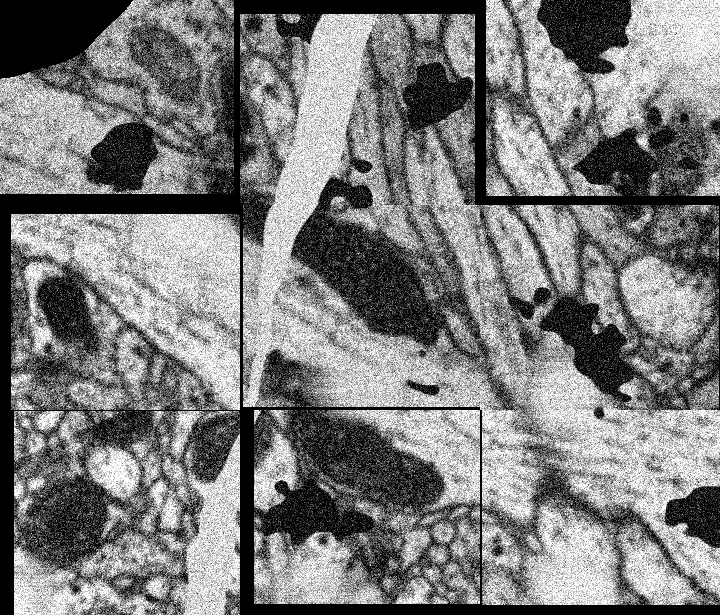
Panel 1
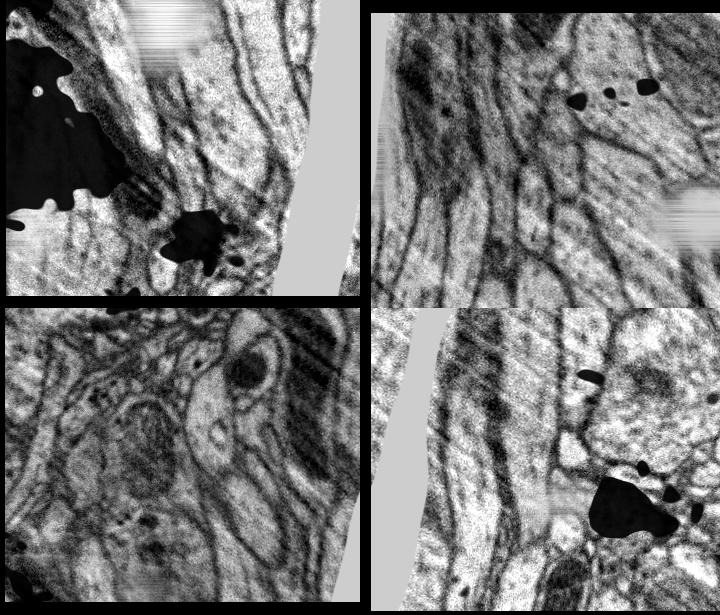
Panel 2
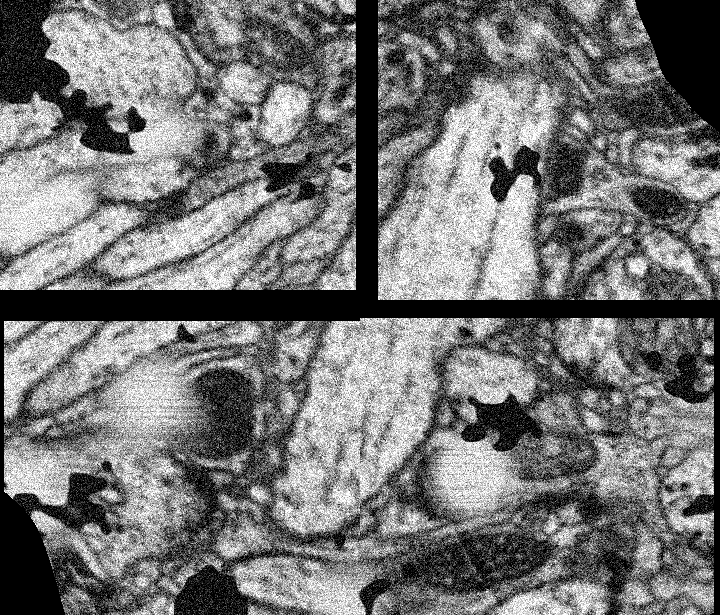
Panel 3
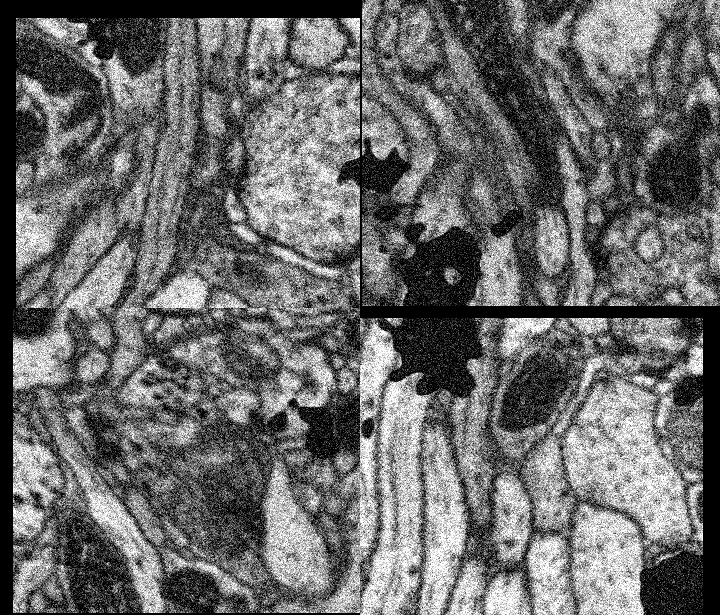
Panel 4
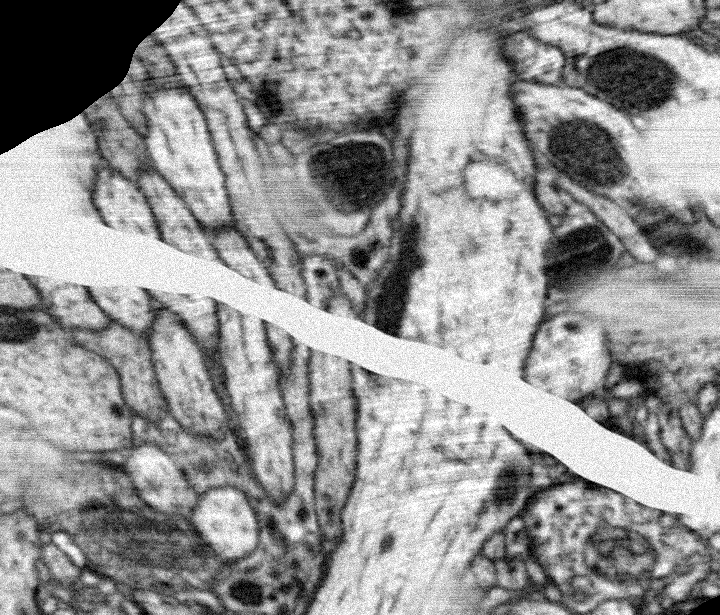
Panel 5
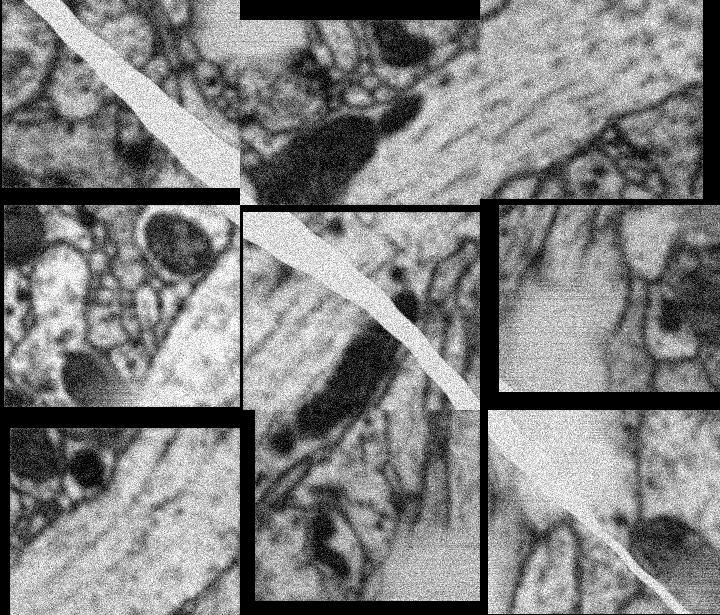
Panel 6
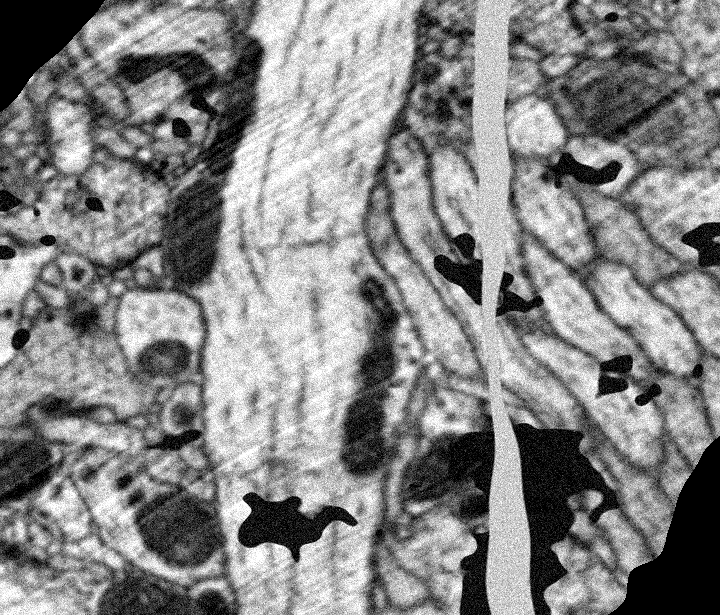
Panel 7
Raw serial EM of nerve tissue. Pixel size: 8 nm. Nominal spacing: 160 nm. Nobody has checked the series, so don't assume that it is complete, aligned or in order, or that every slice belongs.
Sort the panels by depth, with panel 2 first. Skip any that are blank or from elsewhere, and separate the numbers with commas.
2, 4, 3, 5, 7, 6, 1

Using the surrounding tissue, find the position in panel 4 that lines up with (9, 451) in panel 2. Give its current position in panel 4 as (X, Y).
(42, 437)

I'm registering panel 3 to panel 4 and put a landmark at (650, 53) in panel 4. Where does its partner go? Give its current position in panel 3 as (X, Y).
(325, 401)

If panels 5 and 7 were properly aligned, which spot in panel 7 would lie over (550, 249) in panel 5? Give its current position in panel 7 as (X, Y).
(211, 421)

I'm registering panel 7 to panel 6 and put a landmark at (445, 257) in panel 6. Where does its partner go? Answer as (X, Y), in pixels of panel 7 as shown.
(360, 222)

